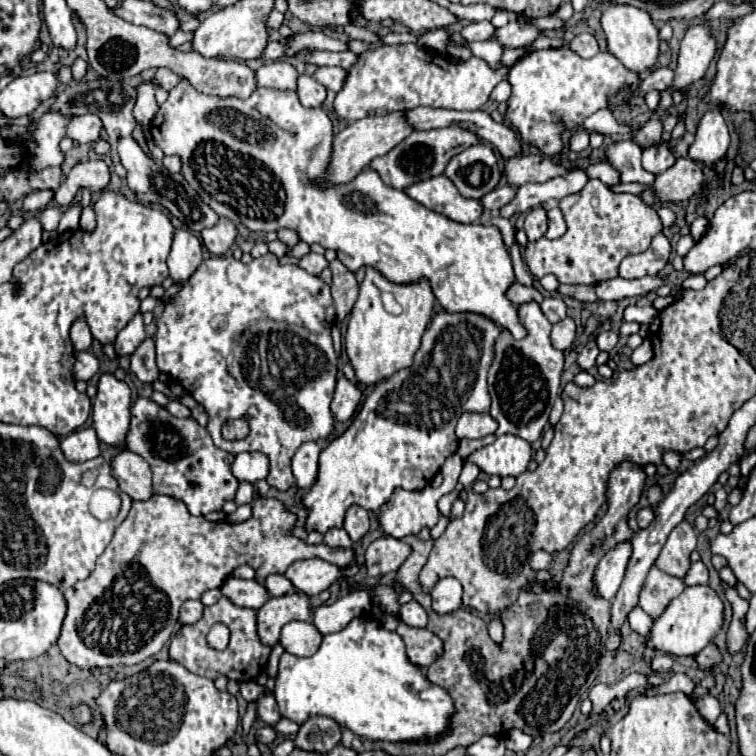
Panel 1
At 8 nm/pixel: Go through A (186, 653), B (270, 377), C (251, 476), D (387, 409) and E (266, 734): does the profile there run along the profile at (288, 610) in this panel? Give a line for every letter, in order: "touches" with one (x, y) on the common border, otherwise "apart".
A: touches (257, 632)
B: apart
C: apart
D: apart
E: apart

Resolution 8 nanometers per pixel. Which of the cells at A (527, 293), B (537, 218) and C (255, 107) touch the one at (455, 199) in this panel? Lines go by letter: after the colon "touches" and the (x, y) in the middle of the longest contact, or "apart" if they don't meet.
A: apart
B: apart
C: touches (438, 211)

